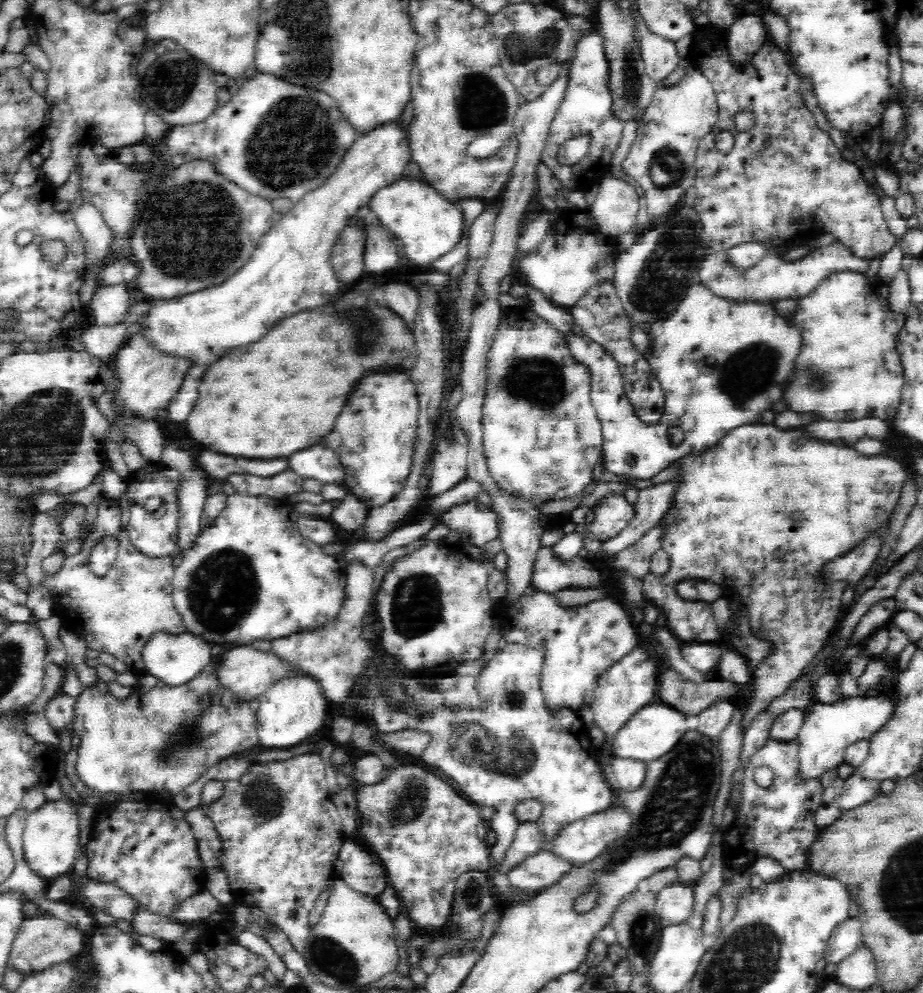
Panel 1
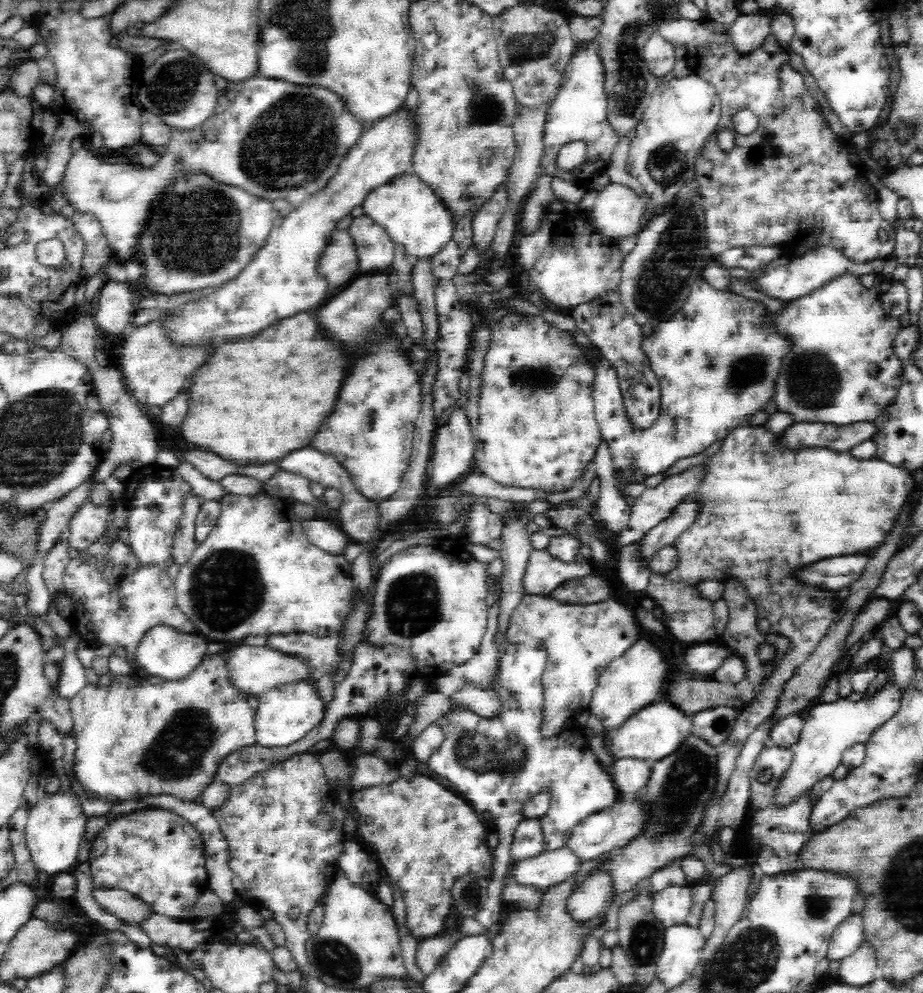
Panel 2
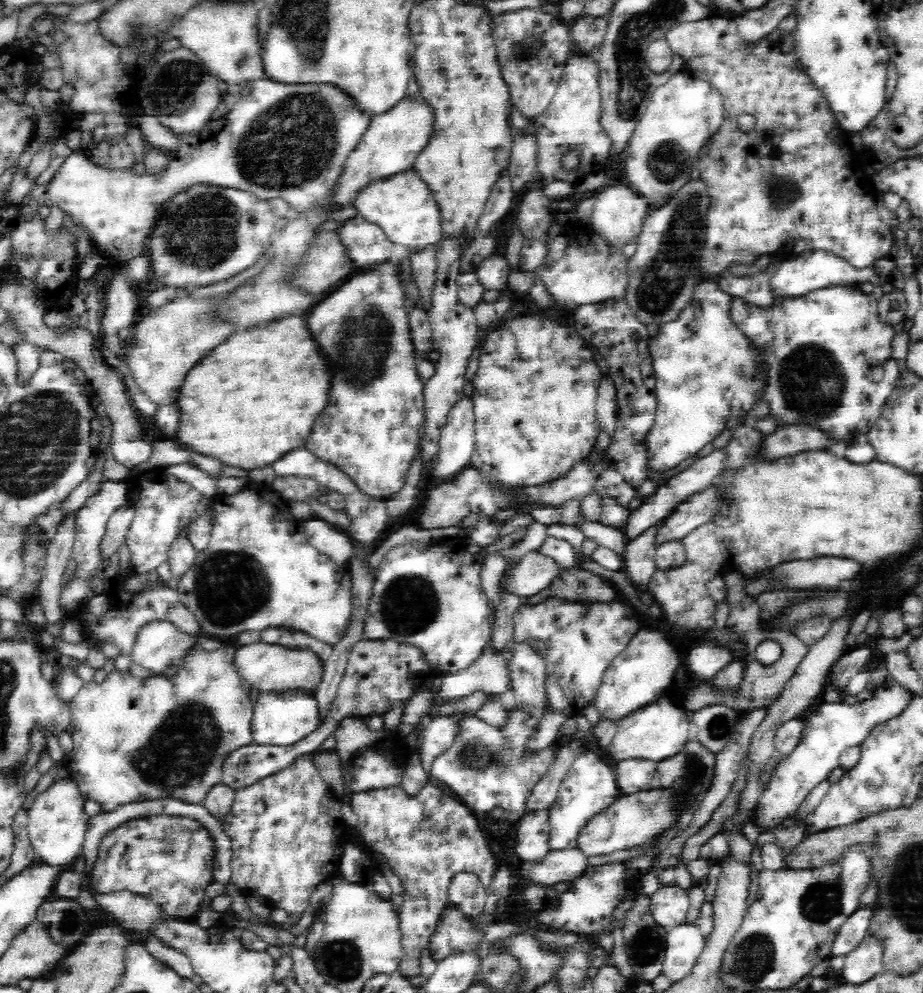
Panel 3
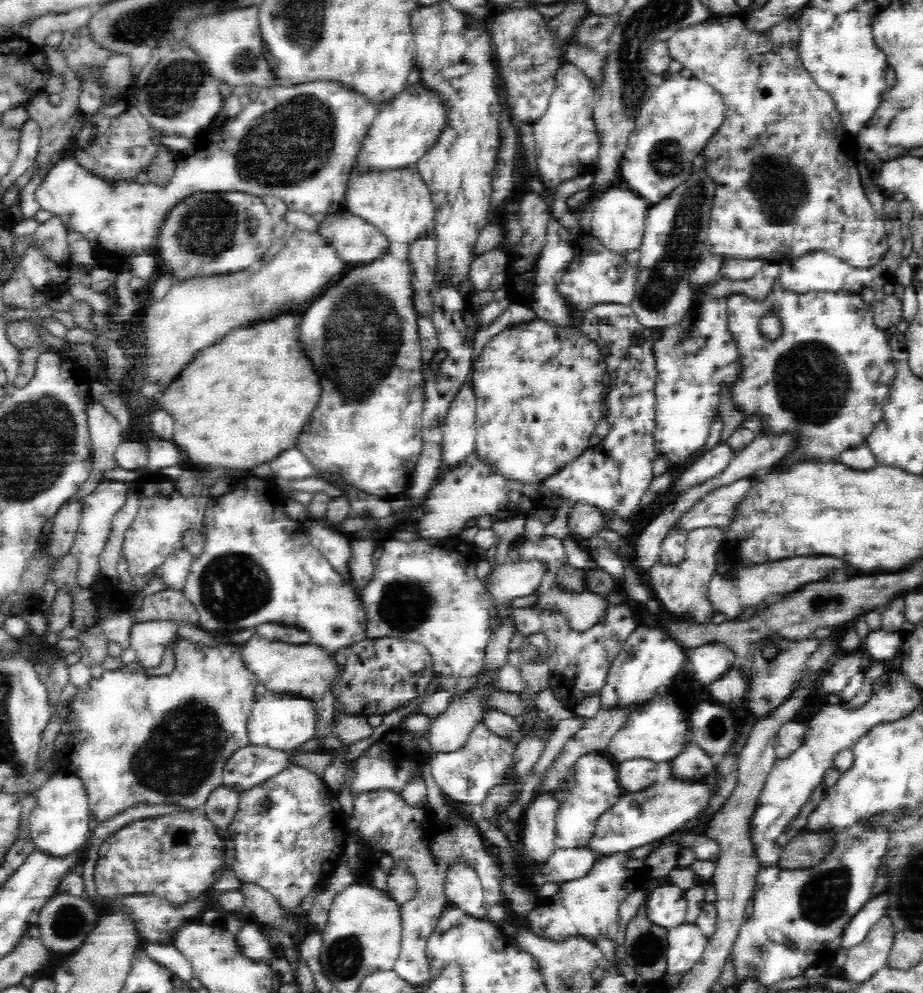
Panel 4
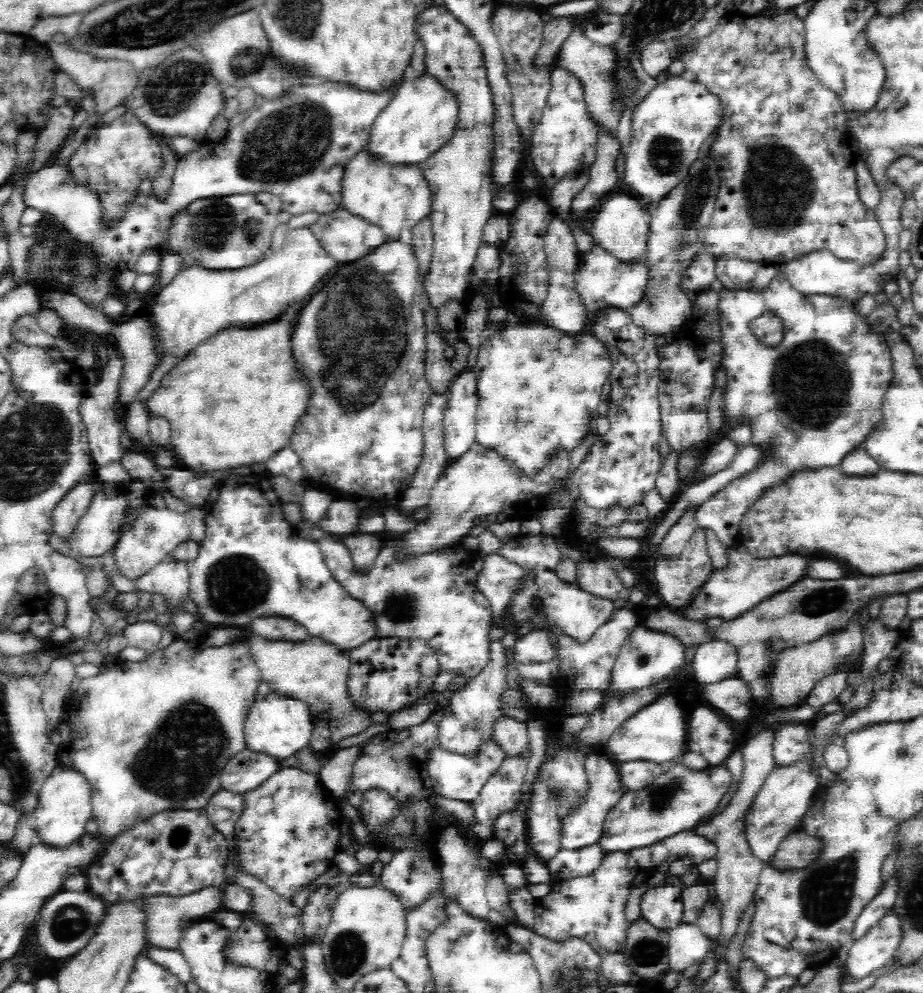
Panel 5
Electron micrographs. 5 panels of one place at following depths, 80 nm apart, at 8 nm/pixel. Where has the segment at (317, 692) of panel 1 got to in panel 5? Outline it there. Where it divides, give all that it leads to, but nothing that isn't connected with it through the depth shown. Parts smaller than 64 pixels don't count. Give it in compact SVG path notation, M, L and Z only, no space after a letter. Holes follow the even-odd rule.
M269 693L265 699L256 700L248 712L244 728L246 746L252 750L266 751L281 759L286 759L302 748L309 746L309 740L314 729L314 720L310 708L304 701L284 698Z

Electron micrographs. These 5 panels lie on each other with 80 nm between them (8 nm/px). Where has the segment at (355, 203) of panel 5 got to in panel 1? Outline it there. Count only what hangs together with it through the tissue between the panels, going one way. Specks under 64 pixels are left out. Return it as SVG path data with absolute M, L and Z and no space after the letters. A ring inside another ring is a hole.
M404 179L381 188L368 204L371 216L380 220L384 229L402 240L404 252L415 270L428 270L432 262L458 247L465 236L467 219L457 204L442 197L435 188L416 179Z

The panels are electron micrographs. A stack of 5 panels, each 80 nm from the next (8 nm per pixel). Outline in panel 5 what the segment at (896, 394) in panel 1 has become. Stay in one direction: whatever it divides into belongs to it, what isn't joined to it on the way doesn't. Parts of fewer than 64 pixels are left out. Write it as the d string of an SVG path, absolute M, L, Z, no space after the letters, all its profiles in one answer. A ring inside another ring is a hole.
M778 273L774 276L774 278L770 280L768 288L762 290L762 292L752 292L750 290L720 291L718 311L721 313L720 325L722 325L722 335L724 335L724 338L722 338L722 341L724 341L724 360L722 362L722 368L725 370L727 376L726 389L723 391L723 413L729 418L733 425L740 423L744 418L748 418L748 420L750 420L749 426L752 433L750 442L752 442L754 446L769 444L769 448L771 448L771 456L766 457L766 460L764 460L760 466L756 466L756 469L752 470L752 472L748 472L748 474L744 474L744 476L732 480L730 484L716 491L708 500L705 500L700 506L697 506L693 512L692 520L697 528L714 530L716 536L718 536L718 540L720 540L724 548L728 550L730 546L732 546L736 536L736 524L740 522L740 516L744 514L744 510L747 510L748 506L752 504L752 501L757 499L756 496L760 496L760 492L766 487L779 483L788 475L800 469L815 469L819 466L838 466L846 454L849 454L855 449L859 449L863 445L866 437L871 434L876 425L880 424L883 416L884 394L886 394L892 382L892 378L894 378L894 371L886 332L876 332L870 327L868 318L858 312L858 302L856 300L849 302L846 297L840 295L802 294L790 286L790 283L785 279L782 273ZM765 313L770 313L782 321L783 339L780 341L780 344L773 347L766 346L758 341L754 333L752 333L752 329L750 329L750 322L756 321Z

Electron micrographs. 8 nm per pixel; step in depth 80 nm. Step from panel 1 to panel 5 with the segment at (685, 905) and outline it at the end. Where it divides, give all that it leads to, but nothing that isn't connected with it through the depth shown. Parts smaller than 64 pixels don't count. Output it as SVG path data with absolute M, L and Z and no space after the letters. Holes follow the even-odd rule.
M669 884L649 888L640 902L641 914L659 930L671 931L683 923L682 889Z

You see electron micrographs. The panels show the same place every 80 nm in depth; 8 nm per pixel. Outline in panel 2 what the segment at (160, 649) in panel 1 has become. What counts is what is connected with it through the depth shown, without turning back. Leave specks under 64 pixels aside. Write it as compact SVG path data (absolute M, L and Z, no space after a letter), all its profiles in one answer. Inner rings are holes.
M166 625L156 626L144 636L138 646L137 662L140 669L143 669L147 676L164 680L164 682L181 682L188 679L188 676L191 676L204 661L208 654L206 649L208 643L205 638L195 632L180 633Z

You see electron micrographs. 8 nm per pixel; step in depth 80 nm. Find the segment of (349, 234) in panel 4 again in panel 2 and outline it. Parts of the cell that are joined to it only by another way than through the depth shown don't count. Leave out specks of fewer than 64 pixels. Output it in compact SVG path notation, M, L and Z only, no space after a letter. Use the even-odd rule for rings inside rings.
M354 217L349 232L358 249L360 274L385 272L395 256L394 242L370 217Z

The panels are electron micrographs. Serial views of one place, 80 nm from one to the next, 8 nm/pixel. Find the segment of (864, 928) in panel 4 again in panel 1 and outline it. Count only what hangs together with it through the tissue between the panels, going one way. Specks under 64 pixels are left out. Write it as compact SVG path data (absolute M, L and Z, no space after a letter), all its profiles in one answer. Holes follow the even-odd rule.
M850 917L834 929L823 952L824 960L828 964L838 964L844 957L850 956L862 942L860 921Z

